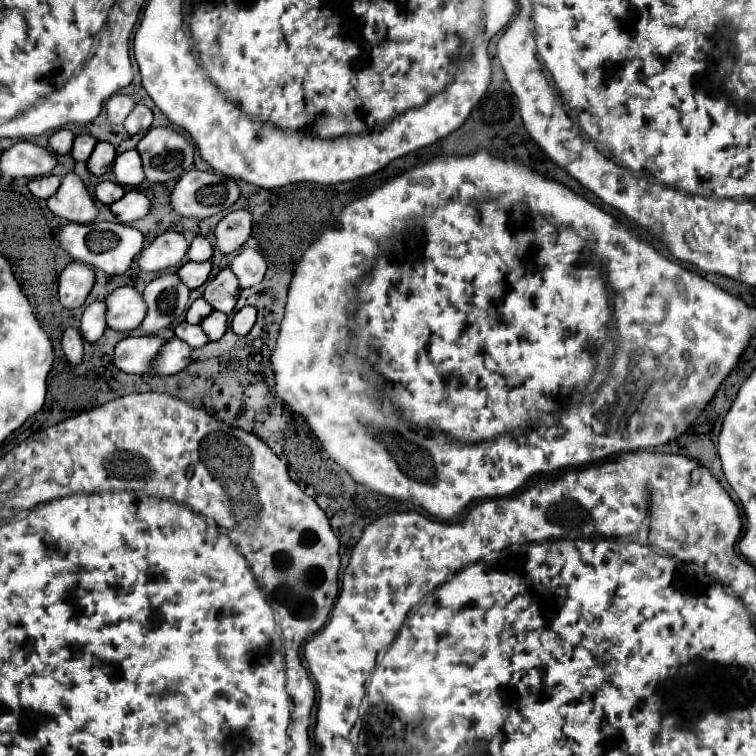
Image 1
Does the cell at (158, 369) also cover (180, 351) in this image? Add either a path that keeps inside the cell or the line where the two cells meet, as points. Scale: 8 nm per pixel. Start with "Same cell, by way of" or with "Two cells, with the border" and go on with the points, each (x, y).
Same cell, by way of (168, 363)

